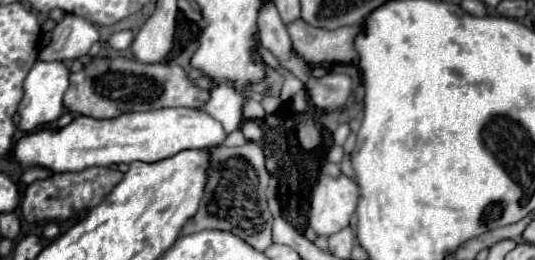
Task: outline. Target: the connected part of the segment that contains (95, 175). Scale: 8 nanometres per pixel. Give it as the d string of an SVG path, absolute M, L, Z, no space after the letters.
M88 167L84 171L52 173L46 179L38 179L24 189L20 211L28 223L38 221L68 221L78 211L90 211L122 181L124 173L112 167Z

